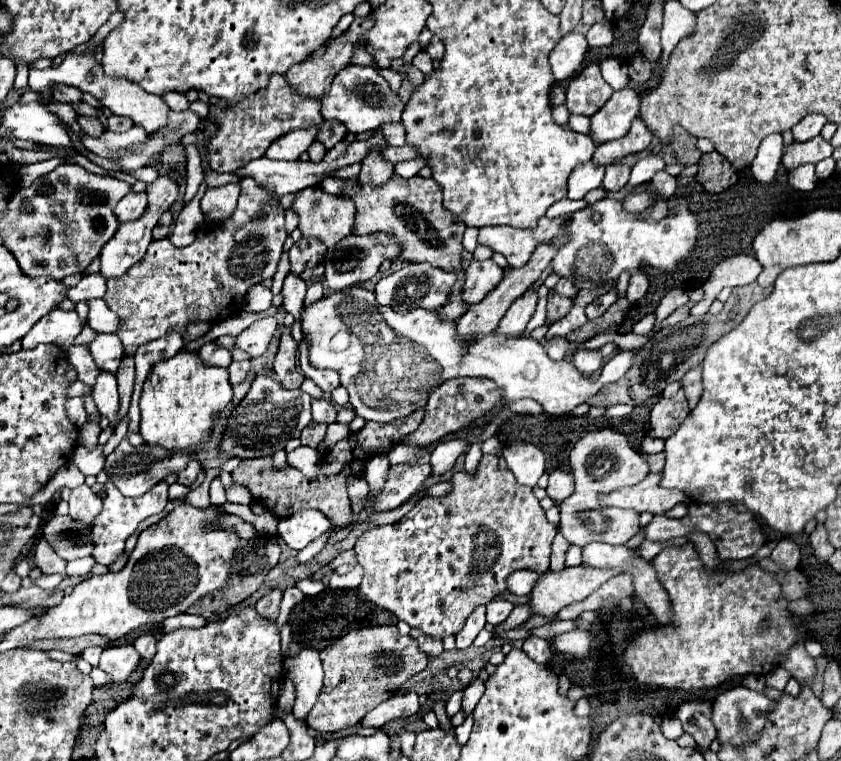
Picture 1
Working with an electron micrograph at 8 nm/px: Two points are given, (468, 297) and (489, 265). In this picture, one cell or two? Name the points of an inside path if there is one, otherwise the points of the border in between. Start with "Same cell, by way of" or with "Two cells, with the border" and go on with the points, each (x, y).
Same cell, by way of (472, 297)

